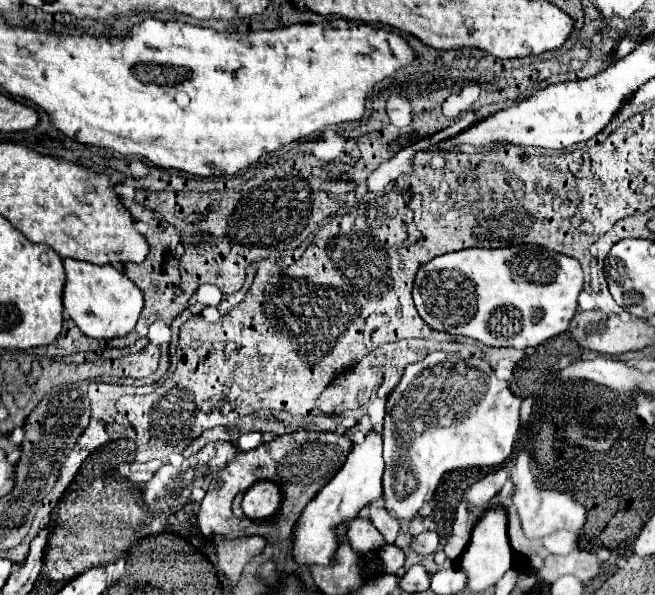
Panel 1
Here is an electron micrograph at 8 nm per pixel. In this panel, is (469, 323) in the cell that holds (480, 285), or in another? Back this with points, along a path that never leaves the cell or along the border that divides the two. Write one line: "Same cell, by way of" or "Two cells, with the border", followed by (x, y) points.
Same cell, by way of (480, 318)

